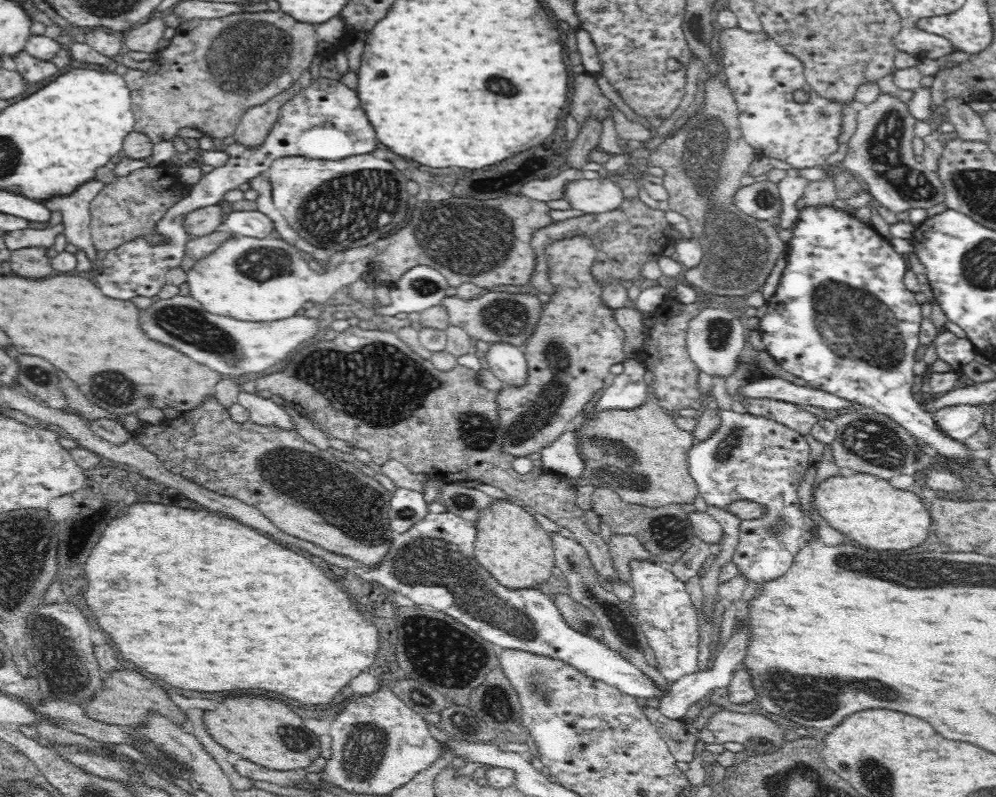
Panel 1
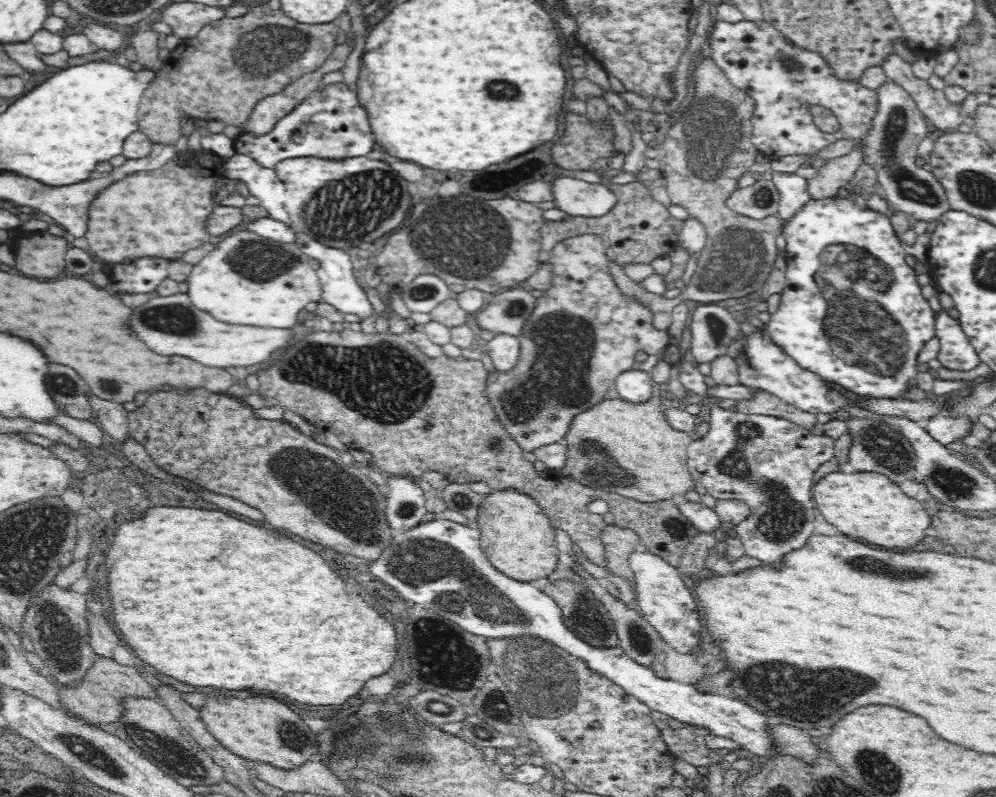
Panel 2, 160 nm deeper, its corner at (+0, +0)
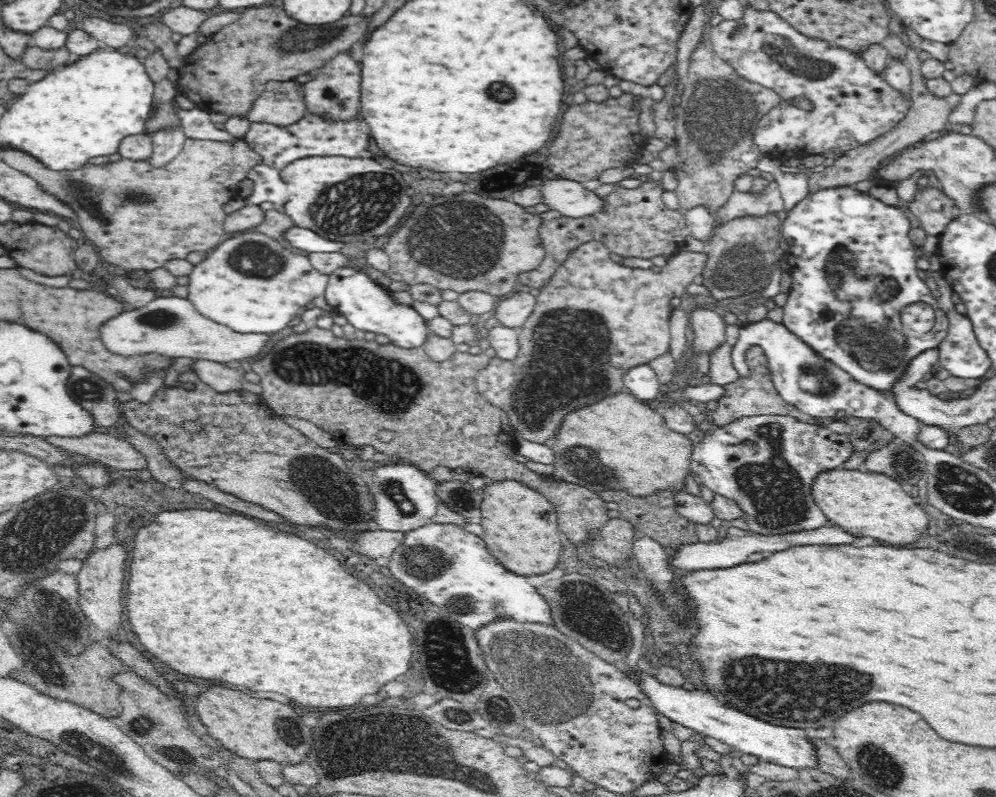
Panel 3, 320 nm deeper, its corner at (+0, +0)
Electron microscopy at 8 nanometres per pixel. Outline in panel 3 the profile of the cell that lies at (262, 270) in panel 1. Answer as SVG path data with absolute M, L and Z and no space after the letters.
M246 230L218 243L204 262L192 266L188 298L200 314L204 314L210 320L222 322L236 332L276 334L292 326L297 321L300 308L308 306L314 298L322 296L324 288L326 288L326 275L318 273L302 251L288 247L275 237Z

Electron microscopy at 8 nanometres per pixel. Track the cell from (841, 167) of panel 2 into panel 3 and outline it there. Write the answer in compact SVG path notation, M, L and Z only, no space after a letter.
M909 49L907 54L908 65L910 67L910 74L913 80L911 86L911 93L909 94L909 108L906 111L905 117L898 121L892 128L882 132L875 140L862 144L857 148L846 150L842 154L835 156L834 164L827 166L816 174L816 184L823 189L836 187L852 187L857 182L862 180L869 180L872 178L873 169L885 157L904 150L909 146L918 144L921 139L924 139L930 132L938 132L946 125L946 114L950 110L950 106L954 102L958 102L960 97L952 93L948 98L938 99L928 95L928 88L924 87L923 82L926 78L918 72L920 61L917 57L918 49Z

